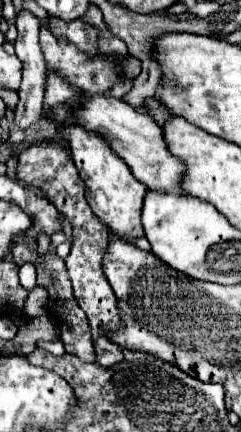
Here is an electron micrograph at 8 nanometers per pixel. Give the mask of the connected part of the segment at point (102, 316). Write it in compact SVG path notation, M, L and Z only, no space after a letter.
M44 142L44 144L34 144L34 146L26 148L18 156L18 178L22 178L24 182L28 182L32 186L42 188L46 192L48 200L58 208L58 212L62 212L72 222L74 244L72 244L72 250L64 262L68 268L68 276L72 280L74 298L78 300L78 306L88 316L88 324L92 330L92 342L94 342L94 350L96 350L96 362L102 364L104 368L112 368L114 364L124 360L124 354L122 354L122 348L118 344L114 344L106 338L106 330L116 330L120 324L116 296L100 270L104 252L106 252L108 242L110 242L108 228L106 228L106 224L102 224L96 218L90 204L86 202L84 182L78 176L78 170L76 170L72 158L68 156L68 152L64 150L64 146L60 146L56 142L52 142L52 144Z

